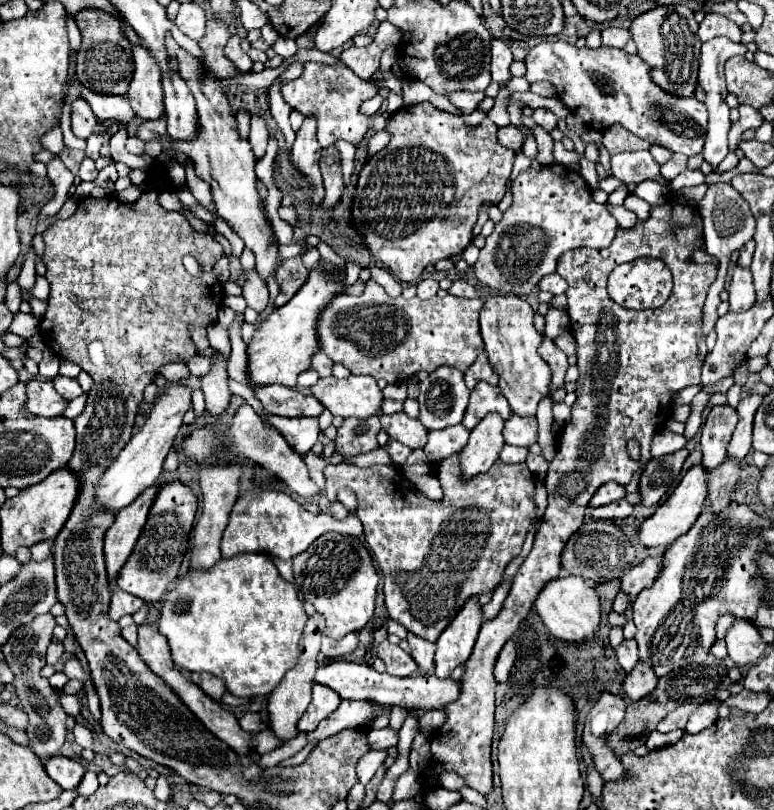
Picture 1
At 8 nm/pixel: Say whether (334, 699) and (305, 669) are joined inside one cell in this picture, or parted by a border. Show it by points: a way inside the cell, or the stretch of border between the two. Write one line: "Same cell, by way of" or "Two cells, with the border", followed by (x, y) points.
Two cells, with the border (298, 732), (297, 723), (311, 704), (314, 684)

